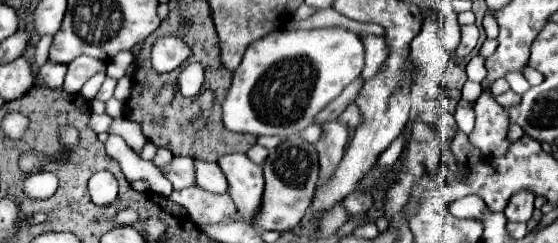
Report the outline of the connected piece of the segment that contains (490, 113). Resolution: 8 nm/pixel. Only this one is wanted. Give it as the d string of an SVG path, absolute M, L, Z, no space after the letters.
M490 86L482 92L474 106L476 112L476 128L468 136L470 142L482 150L484 156L504 156L508 142L508 114L490 94Z

